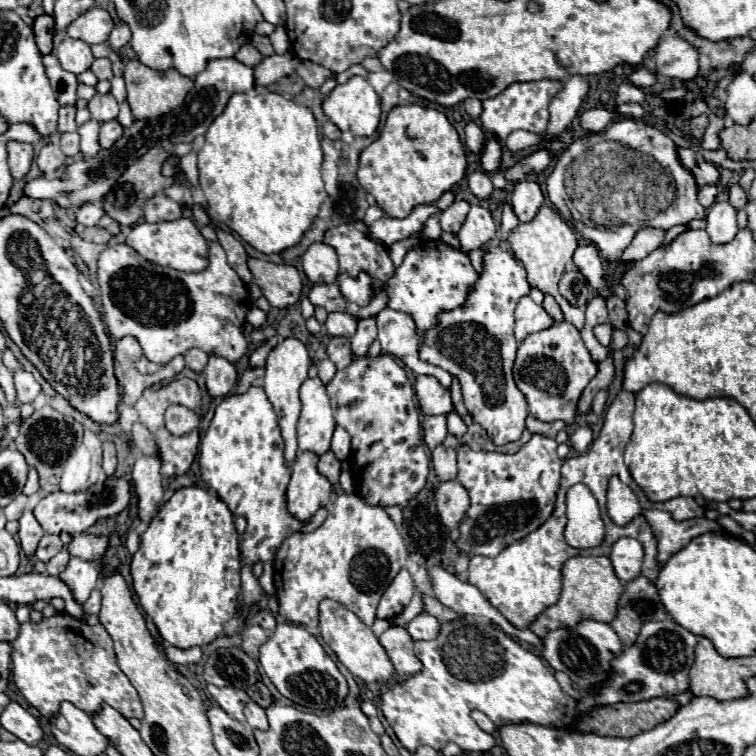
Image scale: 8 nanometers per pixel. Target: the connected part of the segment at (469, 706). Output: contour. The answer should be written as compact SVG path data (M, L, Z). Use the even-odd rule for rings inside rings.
M461 617L461 619L455 619L455 621L449 621L449 623L443 623L443 627L441 627L441 633L437 635L437 639L433 639L433 641L415 641L415 655L419 657L419 661L423 663L423 669L419 671L419 673L415 673L415 675L411 675L407 681L403 681L403 683L397 683L397 685L393 685L387 693L383 693L381 695L381 711L383 711L383 715L385 715L385 719L387 719L387 723L391 725L391 729L395 731L395 735L397 735L397 739L401 741L401 745L405 747L405 749L409 749L411 753L417 749L417 747L421 747L421 745L429 745L429 747L433 747L433 749L437 749L437 751L441 751L443 747L445 747L445 743L449 743L449 741L453 741L453 743L457 743L461 749L465 752L487 752L495 745L495 739L491 734L483 731L475 721L471 721L471 717L469 717L469 713L473 711L473 709L479 709L479 711L483 711L497 727L501 727L501 725L509 725L509 723L525 723L525 721L529 721L529 723L535 723L535 725L555 725L563 715L565 715L565 707L567 707L567 697L565 697L565 693L561 691L561 687L559 687L559 683L555 681L555 675L553 675L553 669L549 667L549 665L545 665L537 655L533 655L531 651L527 651L527 649L523 649L517 641L513 641L513 639L509 639L497 625L493 625L493 623L489 623L489 625L483 625L481 623L481 619L479 617Z

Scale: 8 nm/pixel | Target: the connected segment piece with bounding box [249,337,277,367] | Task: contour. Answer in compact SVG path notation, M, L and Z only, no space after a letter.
M275 337L267 339L267 343L263 343L261 347L257 347L257 349L251 353L249 365L251 365L251 367L263 367L263 365L265 365L267 355L271 353L271 349L275 349L275 345L277 345L277 339L275 339Z

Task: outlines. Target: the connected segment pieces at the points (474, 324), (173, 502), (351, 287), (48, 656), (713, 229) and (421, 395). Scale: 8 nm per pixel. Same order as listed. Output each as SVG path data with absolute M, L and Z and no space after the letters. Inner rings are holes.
M489 247L483 255L483 271L467 295L467 303L455 311L439 313L435 327L427 329L421 339L419 357L433 363L461 383L461 393L473 421L479 423L495 445L517 441L529 415L527 399L513 381L513 361L517 341L513 337L513 311L523 295L529 295L527 271L513 253L501 247ZM471 351L471 353L469 353Z
M183 487L179 491L173 493L173 497L159 509L159 513L151 519L147 531L141 535L141 547L139 551L133 555L133 561L131 561L131 573L133 573L133 589L139 597L139 603L141 607L145 609L145 613L153 619L153 623L157 625L161 637L175 645L175 647L181 647L181 649L189 649L189 647L203 647L207 643L211 643L213 639L217 639L217 635L221 633L223 625L233 619L235 611L237 611L237 597L239 597L241 590L241 563L239 563L239 535L235 531L235 523L233 523L233 513L229 511L229 507L213 493L213 491L207 491L207 489L201 489L201 487Z
M361 273L357 279L339 275L339 285L345 299L357 307L365 307L373 299L373 281L367 273Z
M67 613L43 619L39 623L21 623L19 637L13 645L13 679L29 705L33 705L43 717L57 713L61 701L69 701L85 713L95 713L101 703L109 703L127 719L143 717L143 707L133 685L117 665L111 637L103 625L83 627L83 619L73 619Z
M727 201L711 205L707 209L705 221L707 221L705 231L711 235L713 243L727 243L737 235L735 209Z
M417 375L415 393L417 393L419 409L425 415L447 415L453 409L449 389L441 387L435 377Z

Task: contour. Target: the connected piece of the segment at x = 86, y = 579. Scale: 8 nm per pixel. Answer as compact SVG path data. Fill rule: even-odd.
M71 557L71 561L67 563L65 571L59 573L59 579L71 589L73 599L83 605L91 591L97 587L97 579L99 579L99 569L93 563L87 563L85 559L79 557Z

